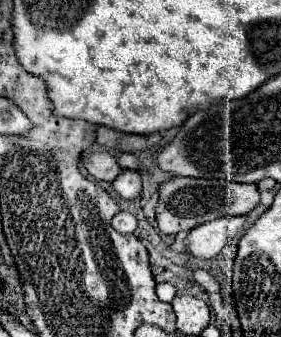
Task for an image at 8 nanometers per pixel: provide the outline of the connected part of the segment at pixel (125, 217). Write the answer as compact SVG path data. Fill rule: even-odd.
M119 212L115 218L113 218L113 228L121 234L133 234L133 230L137 228L137 218L129 212Z

